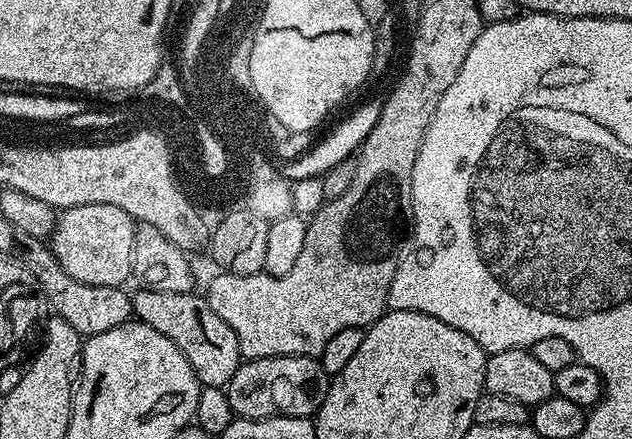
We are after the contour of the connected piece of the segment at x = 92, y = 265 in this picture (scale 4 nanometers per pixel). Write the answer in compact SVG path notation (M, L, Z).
M92 203L61 210L57 214L48 248L54 258L80 283L96 287L122 287L132 277L132 251L134 250L134 218L115 205Z

